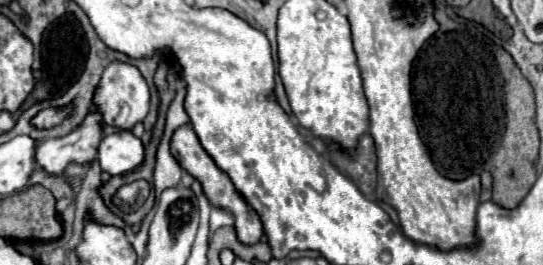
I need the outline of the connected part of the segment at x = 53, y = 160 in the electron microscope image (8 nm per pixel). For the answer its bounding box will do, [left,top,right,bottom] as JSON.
[35,106,103,174]

